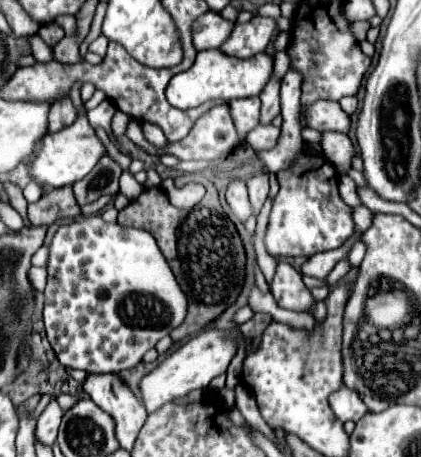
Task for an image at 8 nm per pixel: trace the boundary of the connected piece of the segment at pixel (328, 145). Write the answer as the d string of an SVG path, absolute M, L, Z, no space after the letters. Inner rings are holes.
M324 131L322 139L322 153L330 163L336 163L342 173L350 169L350 159L354 157L354 147L352 141L348 139L346 133L334 133L334 131Z

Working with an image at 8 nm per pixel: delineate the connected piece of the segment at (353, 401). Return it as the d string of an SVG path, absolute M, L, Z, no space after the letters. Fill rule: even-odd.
M342 385L336 393L330 395L330 407L342 423L346 423L346 421L356 423L356 421L360 421L362 415L368 413L360 395L356 391L350 391L346 385Z

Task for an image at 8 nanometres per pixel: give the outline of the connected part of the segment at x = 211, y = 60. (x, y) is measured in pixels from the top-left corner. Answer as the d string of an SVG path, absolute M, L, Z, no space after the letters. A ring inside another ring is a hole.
M208 49L196 55L196 61L188 71L178 73L174 75L174 79L170 79L166 87L166 99L176 109L194 109L212 99L232 101L240 97L258 97L262 87L270 79L272 69L274 69L274 61L268 53L254 55L250 59L234 59L224 55L222 51Z

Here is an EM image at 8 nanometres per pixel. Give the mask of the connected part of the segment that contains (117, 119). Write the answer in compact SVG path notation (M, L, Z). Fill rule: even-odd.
M116 111L114 119L112 119L112 131L114 131L114 135L116 135L116 137L124 135L128 123L130 123L130 117L126 117L122 111Z

